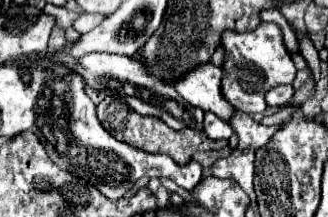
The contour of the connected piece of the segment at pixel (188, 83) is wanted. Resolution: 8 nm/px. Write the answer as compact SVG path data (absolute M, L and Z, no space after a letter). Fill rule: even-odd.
M208 62L206 66L198 66L194 74L186 74L186 78L182 78L182 82L176 82L174 88L192 106L202 108L204 112L214 112L224 122L230 122L236 108L226 102L220 80L222 70Z

